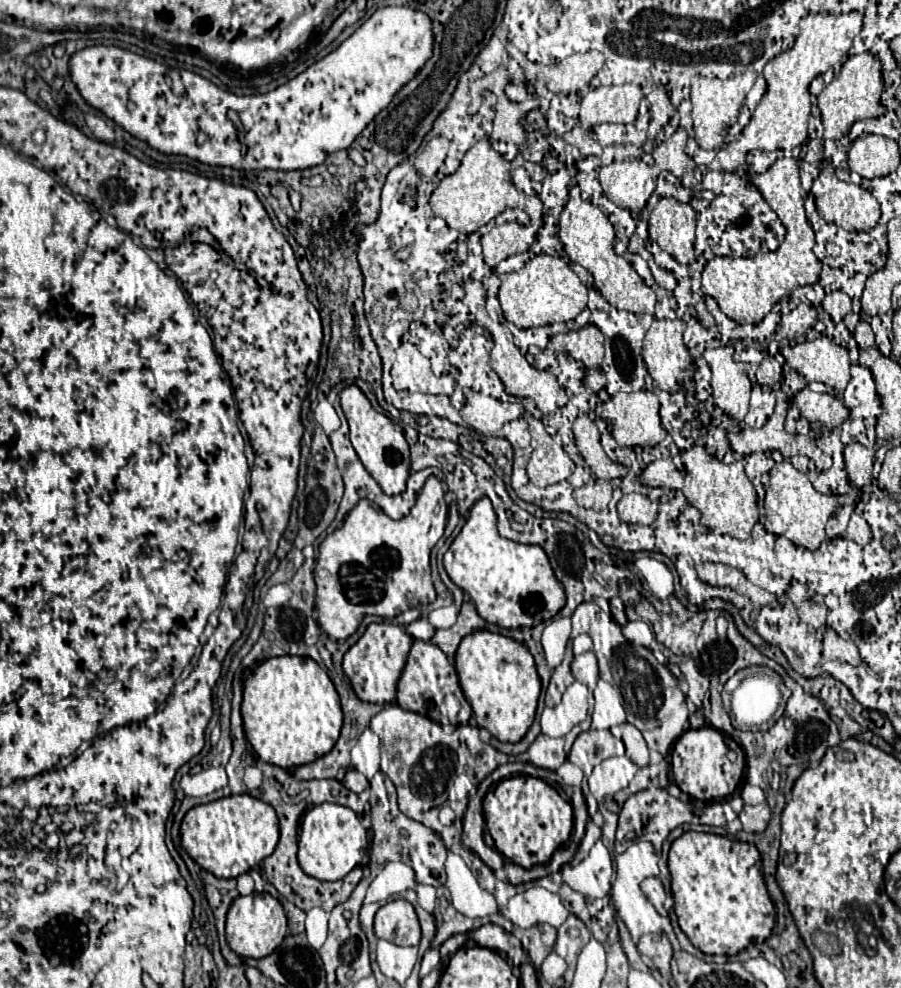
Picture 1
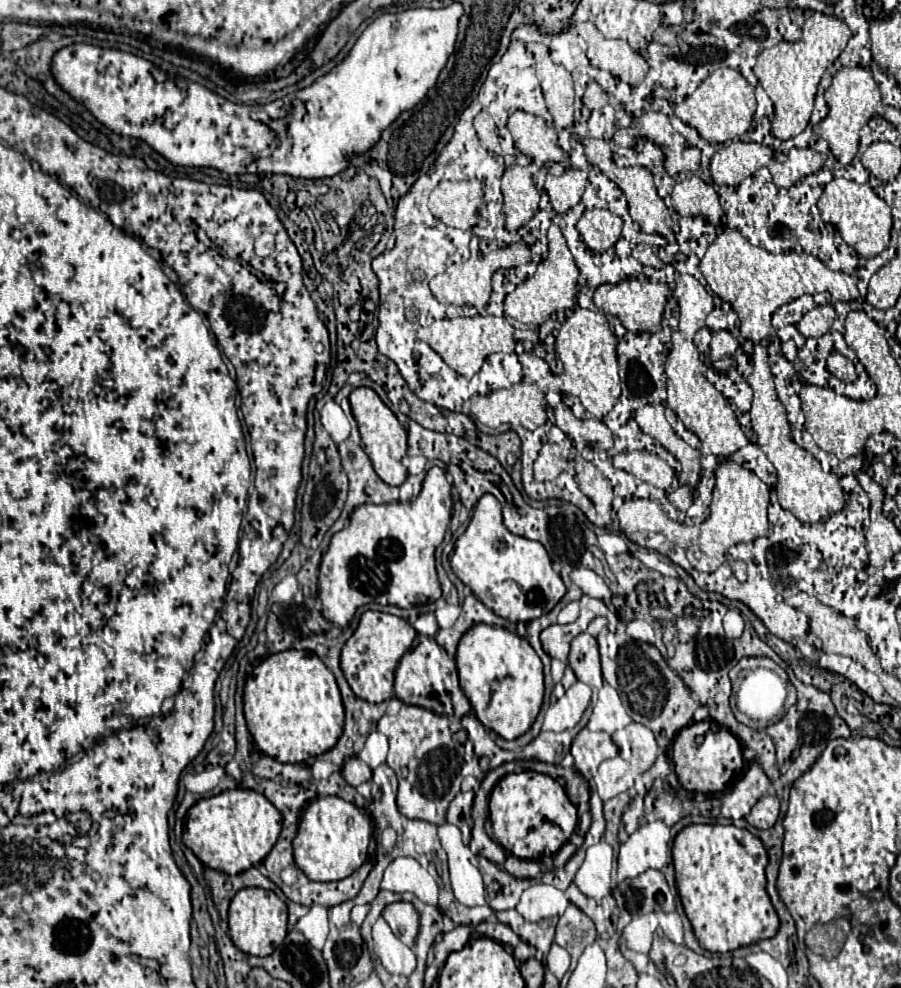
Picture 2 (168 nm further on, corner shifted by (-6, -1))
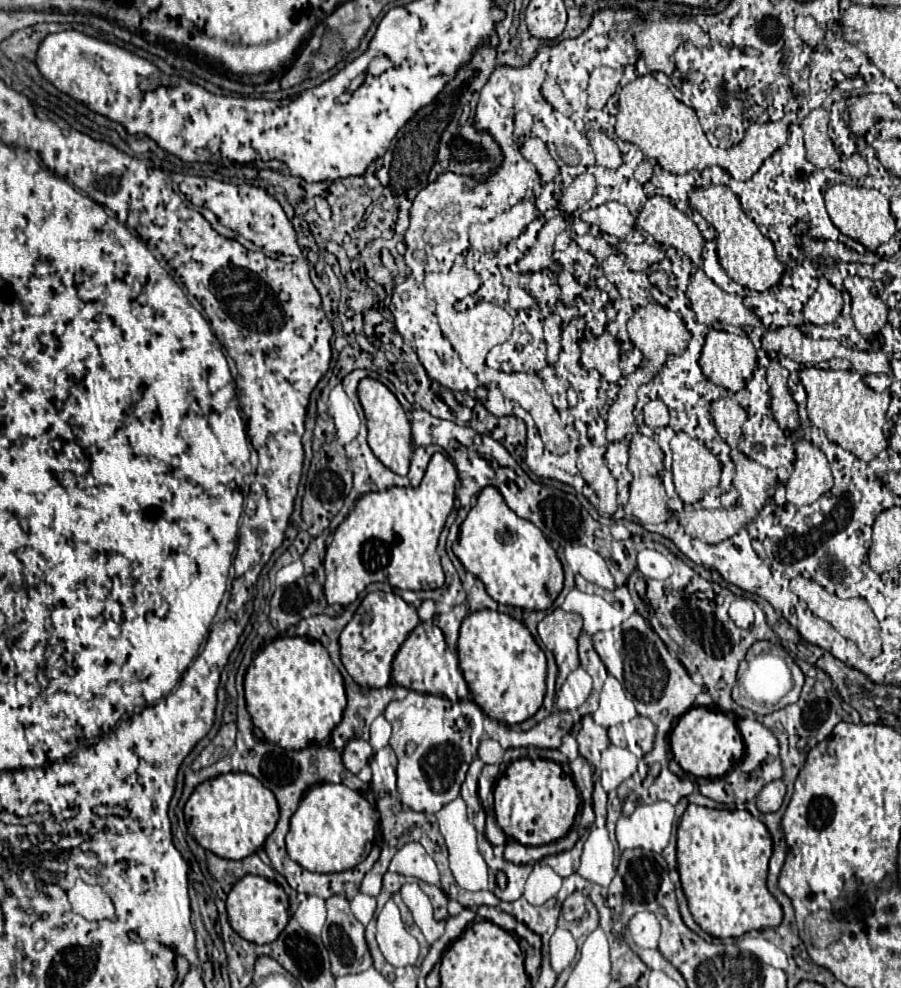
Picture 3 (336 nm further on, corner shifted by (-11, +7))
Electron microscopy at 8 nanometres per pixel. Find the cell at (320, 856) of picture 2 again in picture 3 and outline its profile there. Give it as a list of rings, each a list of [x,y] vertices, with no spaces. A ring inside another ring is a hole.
[[[319,783],[303,795],[291,817],[289,833],[285,837],[287,853],[311,873],[347,871],[363,861],[367,843],[374,840],[376,825],[375,807],[361,793],[345,785]]]

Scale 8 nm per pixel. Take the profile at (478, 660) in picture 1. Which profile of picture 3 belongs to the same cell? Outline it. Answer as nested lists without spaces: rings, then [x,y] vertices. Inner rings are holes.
[[[491,609],[475,611],[463,619],[457,653],[459,667],[469,685],[473,701],[487,717],[515,725],[537,713],[545,695],[547,661],[545,653],[521,621]]]

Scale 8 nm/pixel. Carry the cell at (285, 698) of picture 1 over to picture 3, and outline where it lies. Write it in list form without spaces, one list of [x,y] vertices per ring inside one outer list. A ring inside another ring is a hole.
[[[279,637],[259,651],[245,673],[245,701],[253,723],[271,743],[283,749],[305,749],[311,743],[327,739],[341,721],[347,705],[343,677],[333,665],[327,649],[319,641],[307,637]]]

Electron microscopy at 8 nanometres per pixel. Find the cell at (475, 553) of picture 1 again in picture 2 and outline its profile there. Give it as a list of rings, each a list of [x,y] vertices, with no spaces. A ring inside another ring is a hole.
[[[494,495],[480,497],[470,525],[454,545],[450,567],[490,611],[512,623],[550,613],[566,595],[566,585],[552,569],[548,551],[538,541],[512,535],[504,527],[500,503]]]

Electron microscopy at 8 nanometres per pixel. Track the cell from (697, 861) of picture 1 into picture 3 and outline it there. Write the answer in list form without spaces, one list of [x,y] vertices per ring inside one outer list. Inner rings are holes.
[[[689,805],[681,817],[677,829],[677,871],[693,919],[713,937],[741,937],[753,929],[777,927],[783,919],[781,905],[767,889],[767,863],[773,853],[773,841],[767,827],[749,811],[739,809],[709,809],[701,805]]]

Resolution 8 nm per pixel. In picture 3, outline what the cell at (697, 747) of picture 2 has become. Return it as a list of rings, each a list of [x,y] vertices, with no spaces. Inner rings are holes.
[[[691,707],[683,717],[679,717],[677,725],[669,737],[671,753],[675,761],[691,775],[703,779],[717,779],[725,775],[731,767],[735,767],[743,757],[743,737],[737,731],[735,721],[731,721],[719,709],[709,707]]]

